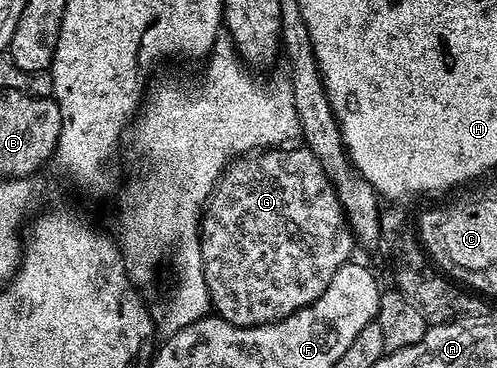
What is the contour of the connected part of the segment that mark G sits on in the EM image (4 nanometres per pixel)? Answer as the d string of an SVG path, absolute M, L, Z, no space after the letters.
M271 147L253 153L247 153L227 164L226 170L210 190L210 197L205 201L200 222L200 240L202 242L202 279L208 287L210 304L213 312L235 325L241 327L265 327L273 321L285 321L288 315L297 313L299 309L313 305L316 299L327 296L332 275L338 273L340 266L351 260L350 252L356 246L356 238L351 232L343 213L343 207L338 201L337 191L331 177L325 174L316 155L307 147L290 149L291 147Z

